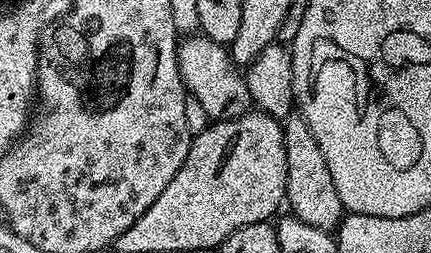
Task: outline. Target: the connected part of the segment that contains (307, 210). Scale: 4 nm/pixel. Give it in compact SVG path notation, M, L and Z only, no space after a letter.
M292 115L282 122L285 135L285 159L287 160L287 196L286 204L291 204L290 212L309 227L338 230L345 210L341 203L341 195L337 195L337 187L333 187L333 175L329 175L329 163L325 163L325 155L321 155L321 147L317 147L317 139L309 129L309 123L298 115Z

